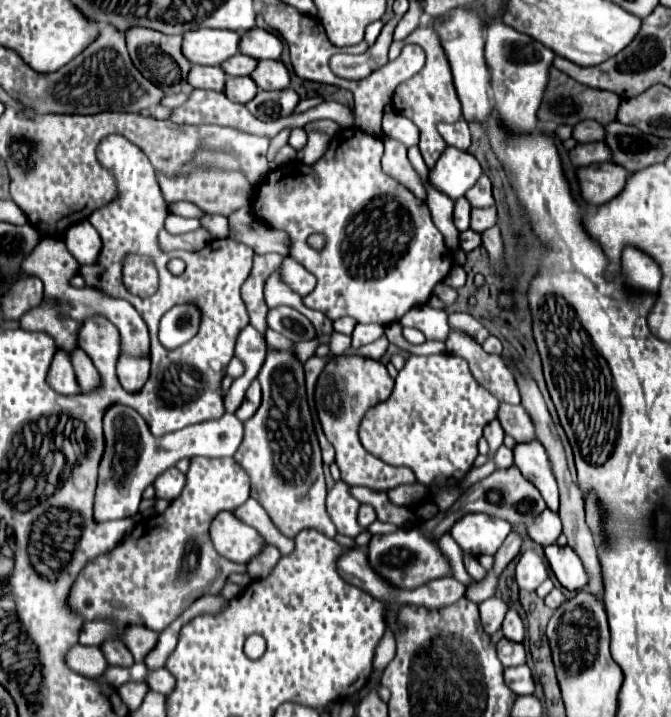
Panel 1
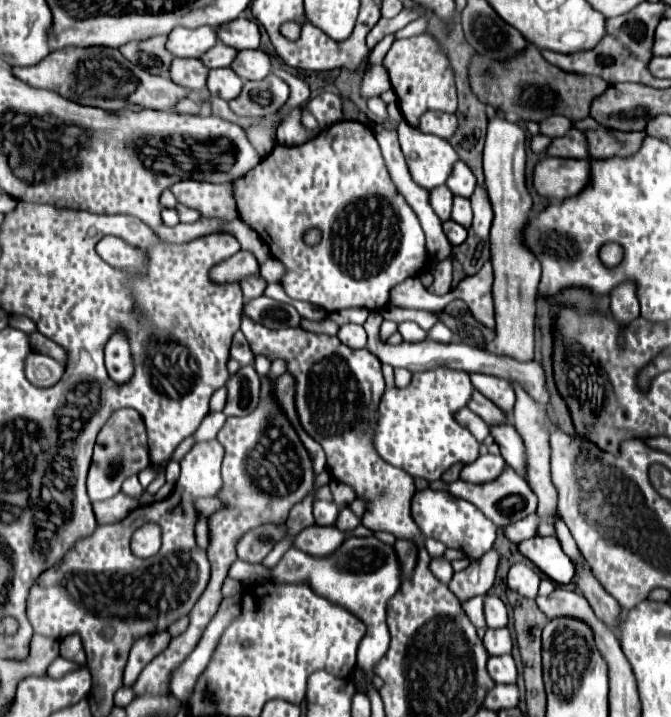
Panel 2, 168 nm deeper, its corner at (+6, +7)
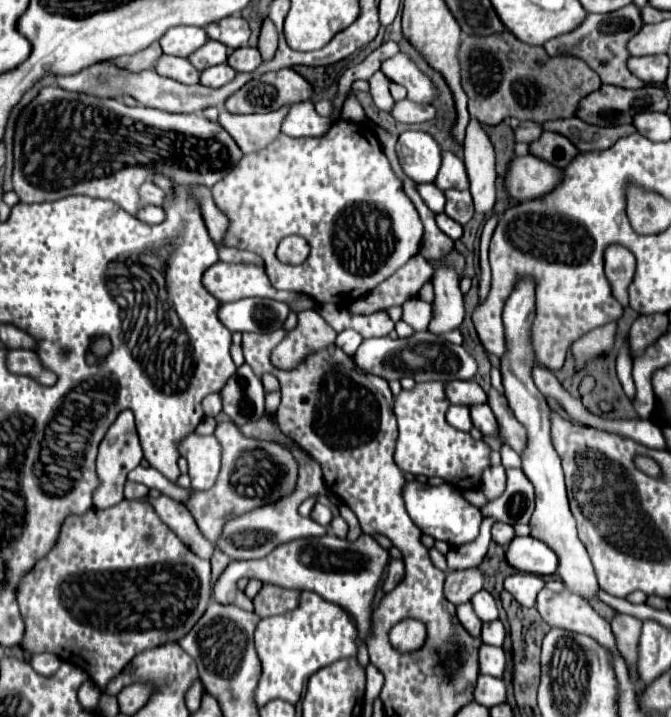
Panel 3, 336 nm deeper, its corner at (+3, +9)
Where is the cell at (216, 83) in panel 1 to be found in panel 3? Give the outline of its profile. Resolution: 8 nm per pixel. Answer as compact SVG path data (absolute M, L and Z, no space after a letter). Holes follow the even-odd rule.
M163 55L157 65L155 65L155 71L163 77L171 77L179 83L185 83L185 85L195 85L199 83L199 71L191 65L189 59L183 59L183 57L171 57L171 55Z

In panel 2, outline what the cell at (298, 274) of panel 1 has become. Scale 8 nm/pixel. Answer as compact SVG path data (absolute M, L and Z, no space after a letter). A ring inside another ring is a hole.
M268 259L262 267L260 267L260 275L266 279L266 283L278 283L280 275L282 275L282 263L278 263L276 259Z

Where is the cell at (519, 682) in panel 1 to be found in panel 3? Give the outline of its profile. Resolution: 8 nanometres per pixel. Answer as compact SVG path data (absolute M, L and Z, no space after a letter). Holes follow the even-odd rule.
M481 645L479 649L479 667L483 675L491 675L491 677L503 677L505 671L505 653L501 647L489 647L489 645Z

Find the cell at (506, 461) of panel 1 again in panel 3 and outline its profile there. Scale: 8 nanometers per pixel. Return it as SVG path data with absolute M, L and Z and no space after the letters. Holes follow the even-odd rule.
M497 465L497 467L487 467L483 473L481 473L481 491L485 493L487 499L493 499L493 497L499 497L505 489L505 469L503 465Z

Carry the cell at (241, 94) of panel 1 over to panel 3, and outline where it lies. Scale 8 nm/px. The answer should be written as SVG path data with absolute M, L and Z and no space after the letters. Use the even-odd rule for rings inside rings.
M221 63L221 65L215 65L215 67L209 67L205 71L201 71L201 85L205 87L223 87L227 83L231 83L235 79L235 71L227 65L227 63Z

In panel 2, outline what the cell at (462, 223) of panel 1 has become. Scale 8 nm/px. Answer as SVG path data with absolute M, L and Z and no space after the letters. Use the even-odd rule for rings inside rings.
M446 185L442 187L434 187L430 191L430 207L434 207L434 213L442 219L448 221L450 219L450 203L452 203L452 193Z

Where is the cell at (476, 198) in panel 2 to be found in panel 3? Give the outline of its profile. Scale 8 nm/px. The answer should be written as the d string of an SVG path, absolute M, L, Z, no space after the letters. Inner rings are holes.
M471 119L467 125L463 161L471 183L469 191L473 195L475 211L487 215L495 205L495 153L477 119Z

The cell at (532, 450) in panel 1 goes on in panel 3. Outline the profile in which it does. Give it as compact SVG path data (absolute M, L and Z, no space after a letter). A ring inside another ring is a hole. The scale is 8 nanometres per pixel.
M473 405L471 407L471 419L473 425L487 437L491 435L499 435L499 425L497 419L493 415L493 411L489 409L489 405Z

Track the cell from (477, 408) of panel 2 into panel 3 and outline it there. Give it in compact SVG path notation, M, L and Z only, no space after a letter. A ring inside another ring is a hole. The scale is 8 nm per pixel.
M449 381L447 383L447 397L453 405L483 405L487 403L485 391L477 381Z

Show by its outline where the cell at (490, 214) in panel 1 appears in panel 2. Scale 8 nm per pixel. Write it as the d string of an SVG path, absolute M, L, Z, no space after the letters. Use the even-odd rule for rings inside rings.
M454 197L454 207L452 207L452 221L460 223L462 227L470 227L472 225L472 207L470 201L464 197Z

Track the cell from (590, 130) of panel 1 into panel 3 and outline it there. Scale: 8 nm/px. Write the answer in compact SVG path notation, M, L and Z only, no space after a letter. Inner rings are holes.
M525 121L519 125L519 129L515 131L515 139L517 141L525 141L525 143L533 143L537 137L541 137L543 133L543 125L535 123L535 121Z

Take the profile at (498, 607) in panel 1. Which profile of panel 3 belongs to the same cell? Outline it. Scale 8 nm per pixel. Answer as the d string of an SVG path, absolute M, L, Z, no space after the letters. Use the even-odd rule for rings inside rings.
M463 603L463 605L459 605L459 607L457 607L457 615L459 615L459 621L463 623L463 627L465 627L471 635L479 637L483 621L481 621L481 619L477 617L477 613L473 611L473 605L471 605L471 603Z

